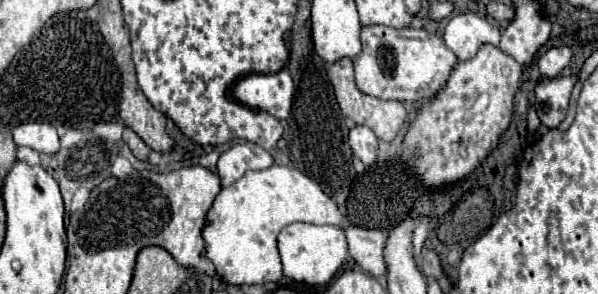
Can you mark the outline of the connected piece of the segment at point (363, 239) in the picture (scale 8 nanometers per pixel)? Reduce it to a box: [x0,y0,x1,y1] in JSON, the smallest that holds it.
[342,226,386,276]

